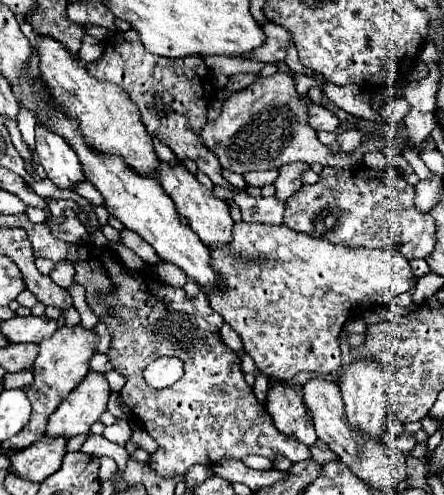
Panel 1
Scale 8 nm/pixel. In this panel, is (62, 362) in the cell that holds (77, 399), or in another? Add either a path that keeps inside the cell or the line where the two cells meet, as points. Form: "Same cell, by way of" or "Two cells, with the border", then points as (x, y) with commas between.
Two cells, with the border (45, 435), (50, 416), (60, 407), (60, 404), (68, 397), (68, 394), (91, 371)

